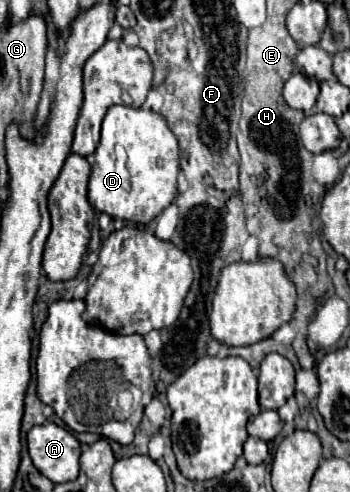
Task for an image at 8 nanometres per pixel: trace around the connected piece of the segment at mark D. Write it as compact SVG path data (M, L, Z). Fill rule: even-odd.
M112 105L108 109L88 183L88 199L96 211L108 213L114 219L146 225L176 199L178 173L178 139L160 113L128 105Z

